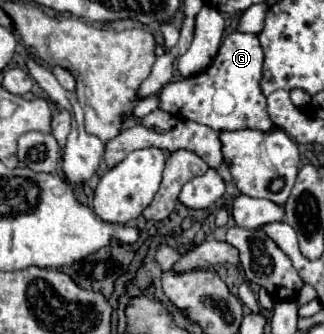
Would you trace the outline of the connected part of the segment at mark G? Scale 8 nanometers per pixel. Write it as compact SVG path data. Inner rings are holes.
M230 33L222 45L218 55L214 57L212 65L188 79L170 81L158 95L158 109L178 115L188 121L196 121L202 125L212 127L214 131L240 131L240 129L258 129L262 133L270 133L274 129L274 123L266 111L266 97L260 91L260 79L262 79L262 47L256 35L252 33ZM216 89L226 89L234 99L234 109L226 115L220 115L214 111L214 95Z

